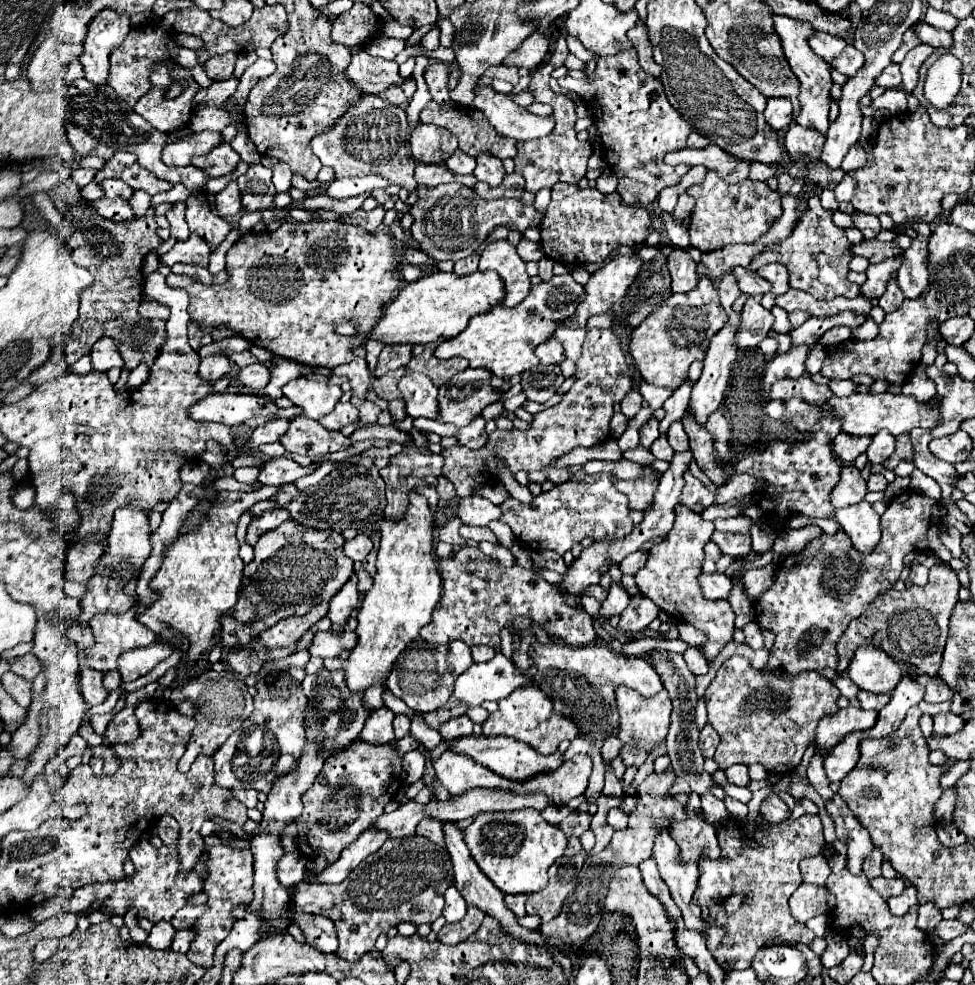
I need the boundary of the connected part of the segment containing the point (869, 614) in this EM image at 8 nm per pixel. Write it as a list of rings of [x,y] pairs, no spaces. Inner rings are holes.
[[[937,565],[929,571],[929,583],[925,587],[912,585],[901,591],[889,589],[887,593],[881,593],[881,597],[877,597],[861,617],[849,623],[849,629],[841,635],[841,641],[837,641],[837,655],[851,659],[857,647],[873,645],[883,649],[889,657],[911,663],[929,677],[937,677],[947,641],[949,617],[957,603],[959,587],[955,571]]]

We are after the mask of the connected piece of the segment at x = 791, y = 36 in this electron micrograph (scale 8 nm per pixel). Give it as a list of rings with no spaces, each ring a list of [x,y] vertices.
[[[773,15],[773,23],[775,23],[775,31],[781,37],[783,51],[785,51],[785,57],[789,61],[789,67],[801,83],[799,97],[797,97],[801,111],[799,111],[795,121],[803,127],[811,127],[811,129],[817,129],[819,133],[827,133],[827,129],[829,129],[829,103],[831,103],[829,91],[831,91],[833,79],[831,79],[831,65],[827,61],[821,61],[821,57],[817,57],[807,43],[807,37],[813,33],[813,27],[809,23],[789,19],[789,17],[781,17],[781,15]]]

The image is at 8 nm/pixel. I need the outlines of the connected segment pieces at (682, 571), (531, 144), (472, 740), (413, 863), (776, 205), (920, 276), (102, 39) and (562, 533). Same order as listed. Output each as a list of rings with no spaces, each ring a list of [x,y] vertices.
[[[679,505],[675,525],[669,531],[667,539],[649,549],[647,565],[635,575],[641,595],[649,597],[661,611],[675,617],[677,621],[691,623],[697,629],[707,633],[709,641],[703,645],[703,655],[707,659],[715,659],[719,655],[719,651],[733,641],[735,631],[735,613],[733,613],[729,601],[705,599],[701,593],[699,581],[697,581],[697,577],[701,573],[701,561],[705,557],[703,547],[705,547],[705,543],[711,541],[713,531],[715,531],[715,527],[711,521],[703,521],[699,513],[693,513],[691,509],[685,509],[685,505]]]
[[[561,37],[557,43],[555,43],[555,51],[553,51],[553,59],[549,59],[547,65],[543,65],[541,69],[537,69],[531,77],[531,83],[529,83],[529,91],[535,95],[535,101],[539,103],[549,103],[553,107],[553,117],[555,117],[555,129],[543,137],[543,139],[537,139],[537,141],[521,141],[517,143],[517,155],[515,155],[515,171],[521,173],[527,181],[525,189],[531,191],[531,193],[537,193],[541,187],[553,187],[557,181],[565,181],[565,183],[579,183],[581,177],[585,177],[587,173],[587,161],[591,157],[591,143],[589,141],[579,141],[575,137],[575,121],[577,121],[577,115],[575,115],[575,103],[565,97],[565,95],[555,95],[551,89],[549,89],[549,73],[557,67],[563,65],[565,57],[569,55],[569,49],[567,49],[567,43],[565,39]]]
[[[469,735],[469,737],[461,737],[461,739],[455,739],[455,741],[449,741],[449,747],[455,753],[469,755],[477,763],[481,763],[483,767],[487,767],[493,773],[497,773],[497,775],[501,775],[505,779],[511,779],[511,781],[527,781],[529,777],[535,777],[537,773],[549,773],[553,769],[559,769],[561,763],[563,763],[563,755],[559,751],[555,751],[551,755],[541,755],[535,749],[531,749],[527,743],[521,743],[521,741],[513,739],[513,737],[487,739],[483,735],[481,737]]]
[[[411,835],[389,839],[341,885],[299,881],[289,887],[289,893],[297,913],[323,915],[335,921],[341,937],[337,955],[347,961],[357,961],[375,947],[381,933],[387,933],[401,921],[413,921],[415,925],[433,923],[443,911],[443,893],[451,883],[453,869],[447,851],[437,849],[437,845],[425,837]]]
[[[713,169],[707,171],[703,183],[691,185],[687,193],[697,199],[697,205],[691,213],[689,235],[691,245],[701,253],[719,249],[729,243],[753,243],[777,217],[781,217],[781,197],[777,191],[771,191],[767,183],[749,179],[735,185],[725,183],[721,177],[717,177],[717,173],[713,173]]]
[[[913,221],[911,227],[915,229],[917,237],[913,239],[911,247],[903,253],[905,263],[901,263],[901,269],[897,271],[899,287],[907,299],[915,299],[929,285],[929,269],[927,269],[927,243],[929,241],[927,239],[931,235],[931,227],[921,221]]]
[[[105,9],[93,19],[85,39],[85,51],[79,57],[87,81],[97,85],[107,85],[109,53],[117,45],[121,45],[129,29],[131,29],[129,15],[119,15],[113,9]]]
[[[577,471],[573,475],[573,481],[555,485],[555,489],[537,495],[531,505],[519,503],[517,499],[509,497],[501,505],[501,511],[501,521],[511,527],[521,545],[533,551],[555,551],[559,555],[571,551],[571,547],[585,537],[591,537],[593,541],[613,537],[621,539],[633,529],[627,497],[615,489],[615,481],[607,473],[587,475],[583,471]]]

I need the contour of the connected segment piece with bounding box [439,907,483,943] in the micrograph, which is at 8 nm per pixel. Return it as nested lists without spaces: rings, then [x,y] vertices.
[[[469,907],[469,913],[459,923],[445,923],[439,931],[439,939],[443,943],[461,943],[465,941],[473,931],[477,931],[477,925],[481,925],[483,913],[477,907]]]

